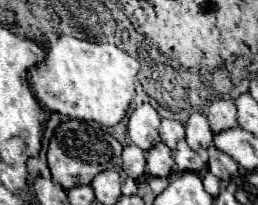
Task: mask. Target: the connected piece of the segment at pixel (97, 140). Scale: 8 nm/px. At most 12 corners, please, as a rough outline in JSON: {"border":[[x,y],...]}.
{"border":[[69,119],[47,163],[63,189],[121,167],[121,143]]}

